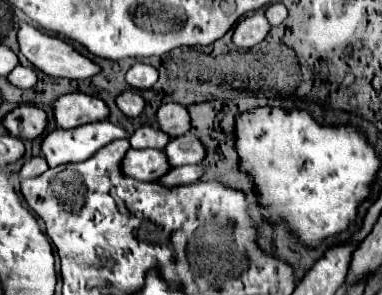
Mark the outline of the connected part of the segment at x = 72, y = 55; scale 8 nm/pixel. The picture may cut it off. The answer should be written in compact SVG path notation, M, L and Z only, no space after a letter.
M25 22L19 26L19 46L21 54L31 64L53 78L87 80L101 72L101 66L83 56L63 38L43 34L39 28Z

